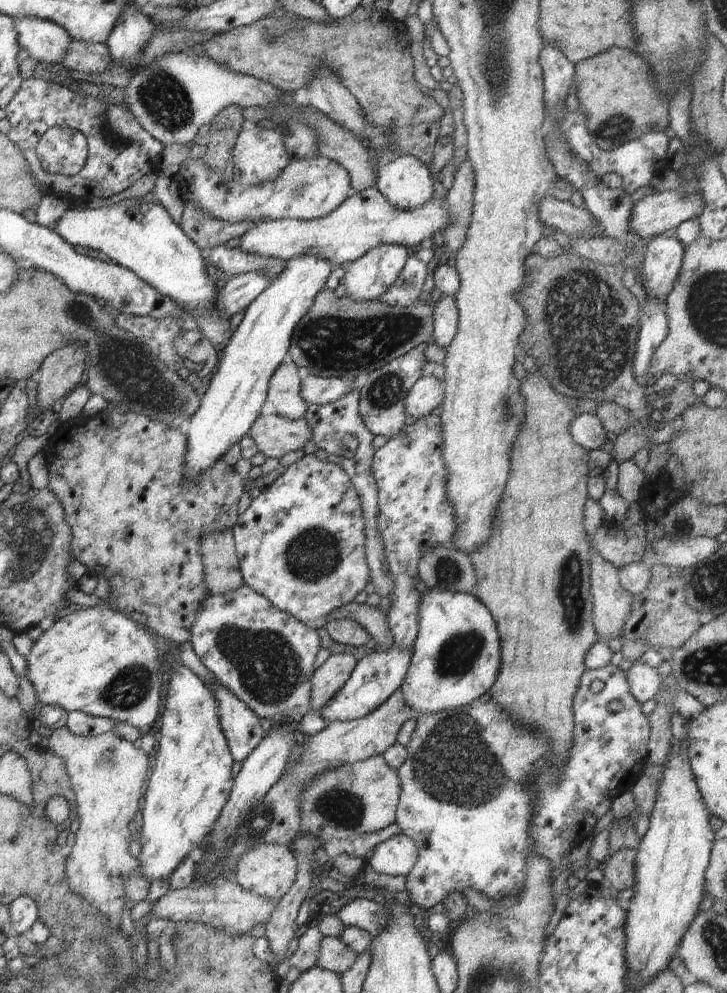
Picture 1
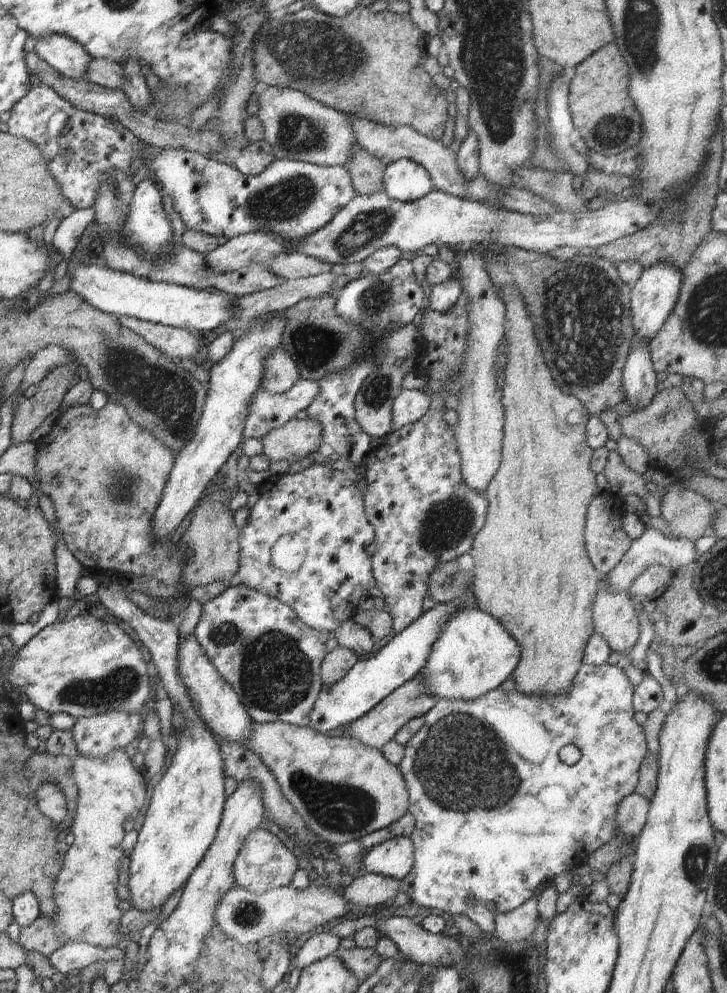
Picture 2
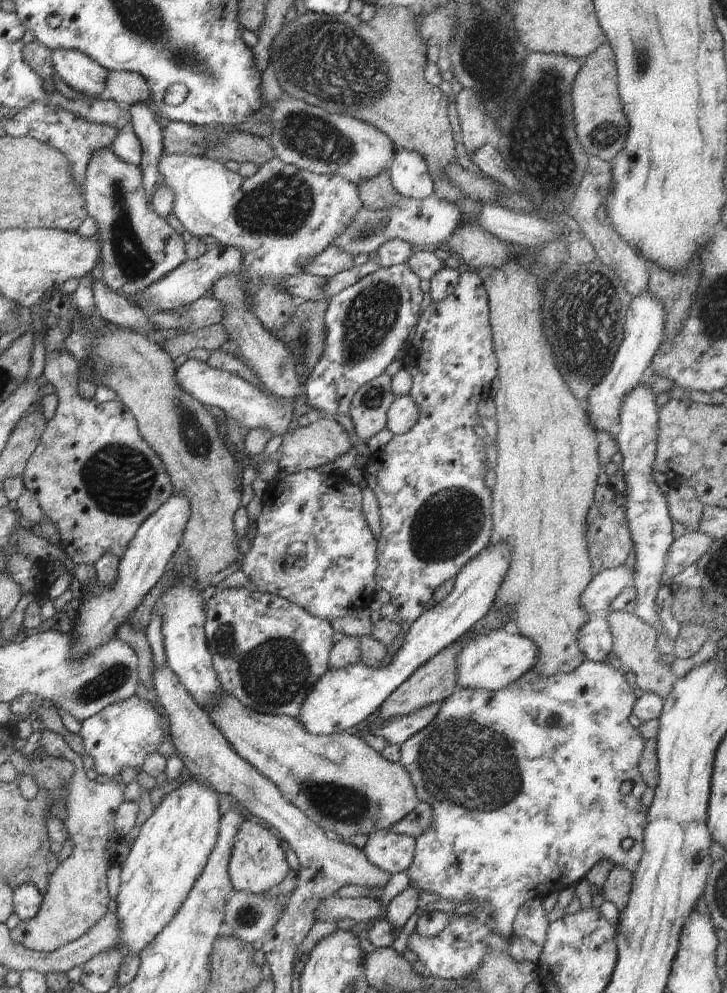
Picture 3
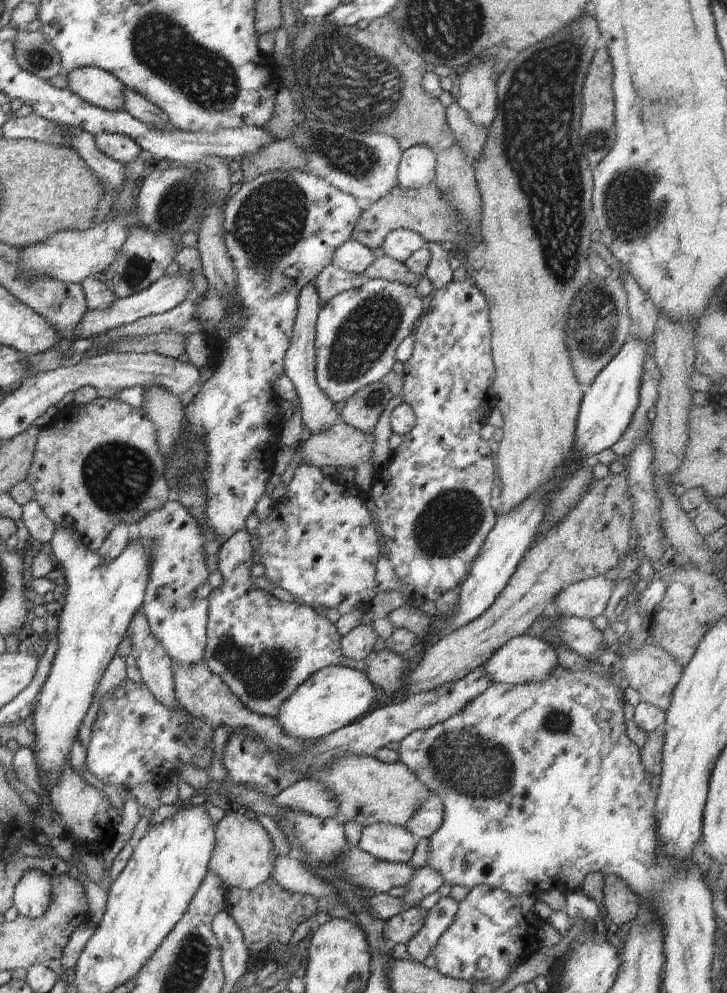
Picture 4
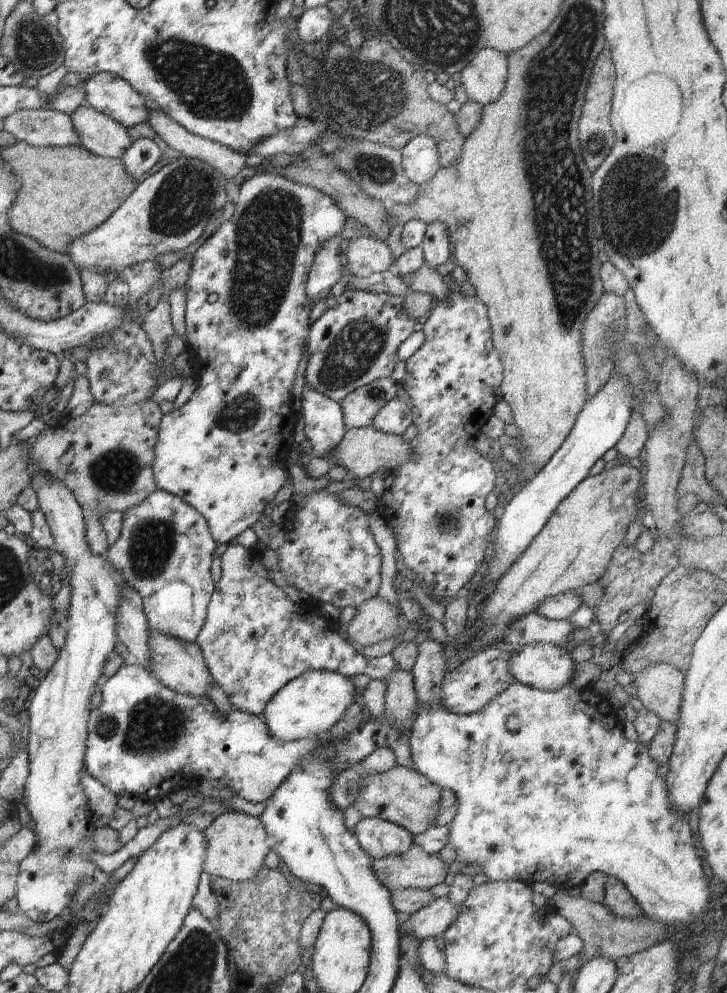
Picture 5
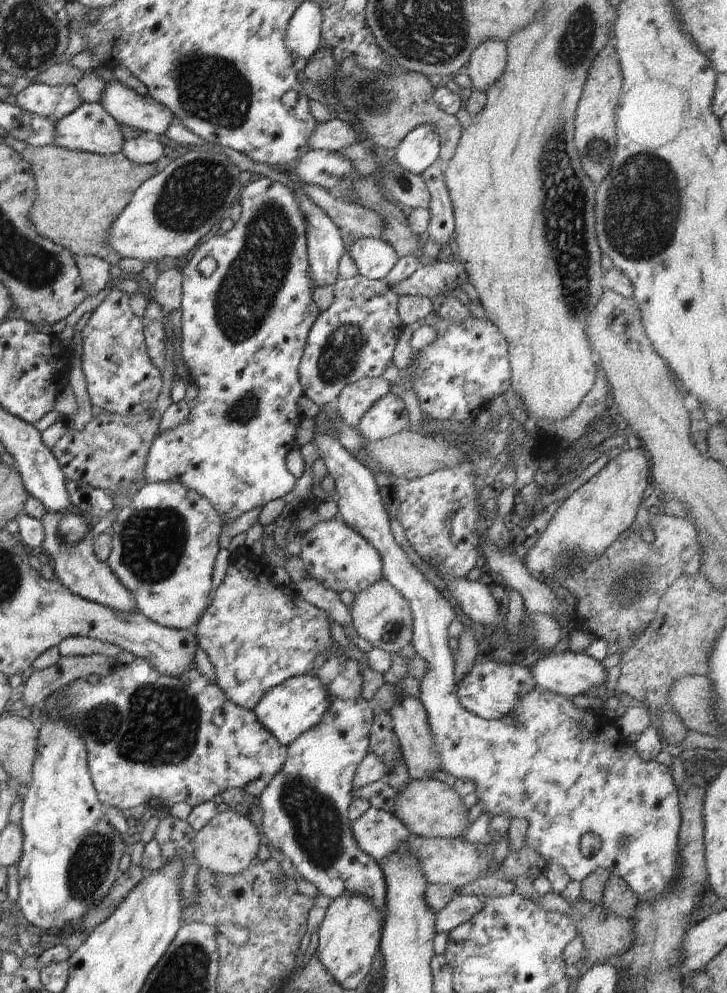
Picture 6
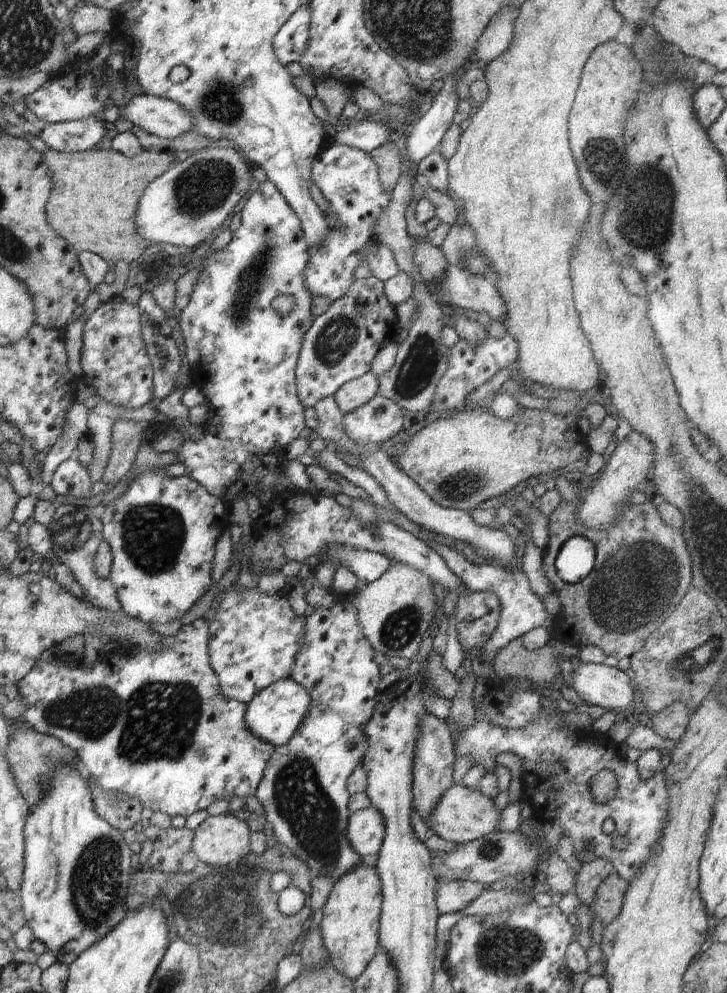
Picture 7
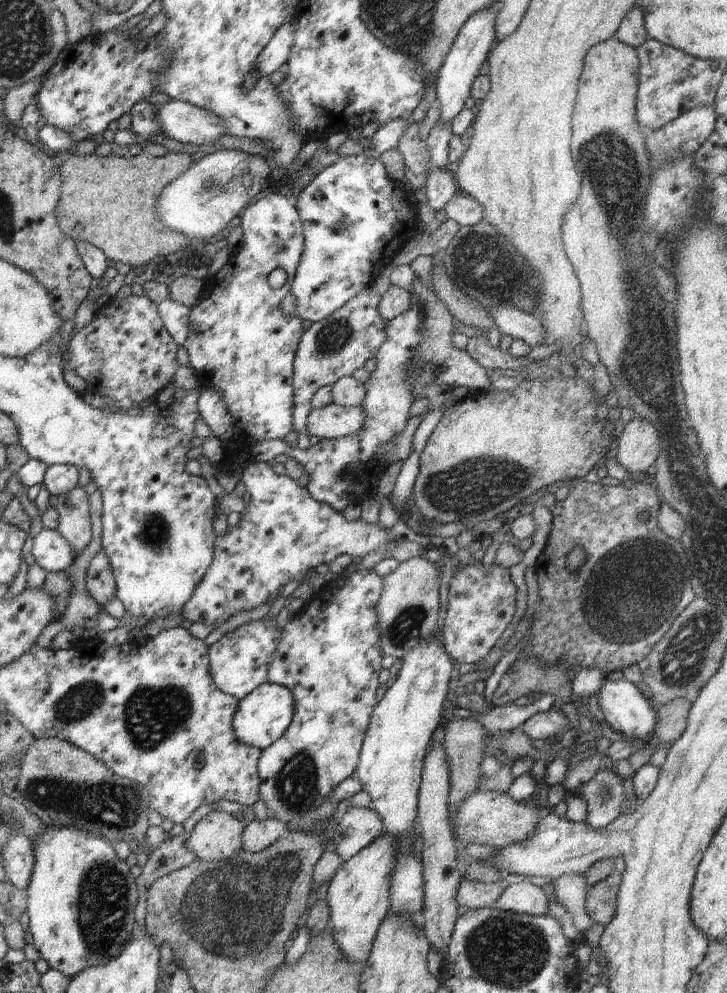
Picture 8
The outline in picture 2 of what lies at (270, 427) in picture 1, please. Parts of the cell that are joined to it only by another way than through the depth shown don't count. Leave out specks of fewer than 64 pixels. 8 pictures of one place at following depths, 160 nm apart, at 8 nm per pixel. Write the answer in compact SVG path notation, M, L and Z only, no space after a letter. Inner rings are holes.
M294 418L268 432L261 441L263 454L270 462L286 460L292 465L308 454L314 454L323 445L322 426L312 418Z

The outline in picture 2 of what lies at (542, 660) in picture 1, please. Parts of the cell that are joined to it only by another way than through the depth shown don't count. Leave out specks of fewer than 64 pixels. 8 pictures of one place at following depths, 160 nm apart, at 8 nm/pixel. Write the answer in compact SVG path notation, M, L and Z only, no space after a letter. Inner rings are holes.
M504 286L500 290L499 298L506 304L506 326L508 330L505 331L506 351L508 352L508 364L504 368L504 388L502 388L502 406L504 406L504 450L502 450L502 464L496 472L494 478L490 482L488 489L484 496L488 500L488 509L486 512L486 521L480 532L476 534L474 542L472 542L472 549L469 554L474 559L474 567L470 572L473 583L470 590L474 593L476 598L477 608L488 612L492 618L496 618L498 623L518 642L520 650L520 662L514 668L514 672L510 677L514 680L514 686L520 694L538 694L538 696L564 696L568 694L570 686L580 669L583 666L583 655L588 644L588 640L595 634L595 627L593 624L593 605L595 602L595 595L598 591L598 584L602 576L592 567L589 560L584 540L584 530L586 527L586 514L589 508L591 499L596 492L595 474L590 470L590 460L592 460L593 450L586 442L586 424L588 423L589 413L588 408L578 401L574 396L566 396L554 382L550 376L548 366L544 364L542 358L542 350L540 344L536 342L534 330L532 330L532 322L528 318L524 302L520 298L520 292L514 286Z

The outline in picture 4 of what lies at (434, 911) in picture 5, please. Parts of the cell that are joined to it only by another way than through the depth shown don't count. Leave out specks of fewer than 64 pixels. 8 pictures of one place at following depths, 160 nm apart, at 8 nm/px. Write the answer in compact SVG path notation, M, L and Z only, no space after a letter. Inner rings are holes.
M420 905L406 908L385 922L383 933L388 942L407 944L424 926L428 910Z

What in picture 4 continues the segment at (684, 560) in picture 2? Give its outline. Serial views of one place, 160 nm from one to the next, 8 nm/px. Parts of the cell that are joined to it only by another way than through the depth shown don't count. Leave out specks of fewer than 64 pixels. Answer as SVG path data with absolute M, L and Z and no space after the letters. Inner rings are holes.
M604 575L578 581L564 587L556 595L552 609L560 616L580 617L590 621L602 615L615 584Z

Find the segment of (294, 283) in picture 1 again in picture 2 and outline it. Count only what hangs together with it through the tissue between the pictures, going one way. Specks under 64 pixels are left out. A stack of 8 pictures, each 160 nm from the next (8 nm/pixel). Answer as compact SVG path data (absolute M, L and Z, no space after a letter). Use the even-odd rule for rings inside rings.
M280 311L278 316L276 312L272 312L256 319L256 324L252 324L243 336L236 339L232 350L209 370L210 382L202 406L202 416L194 428L192 438L175 457L162 500L152 518L152 534L156 534L156 538L160 540L172 536L244 437L244 420L252 406L252 394L256 396L262 386L264 360L276 348L282 348L282 332L286 326L286 320L280 316Z

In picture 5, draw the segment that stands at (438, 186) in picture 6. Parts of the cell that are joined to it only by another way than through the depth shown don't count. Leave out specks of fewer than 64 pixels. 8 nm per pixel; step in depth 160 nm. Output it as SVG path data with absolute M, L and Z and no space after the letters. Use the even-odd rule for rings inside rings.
M432 222L427 226L424 241L420 246L425 263L437 268L451 258L451 244L448 240L446 226L442 222Z

